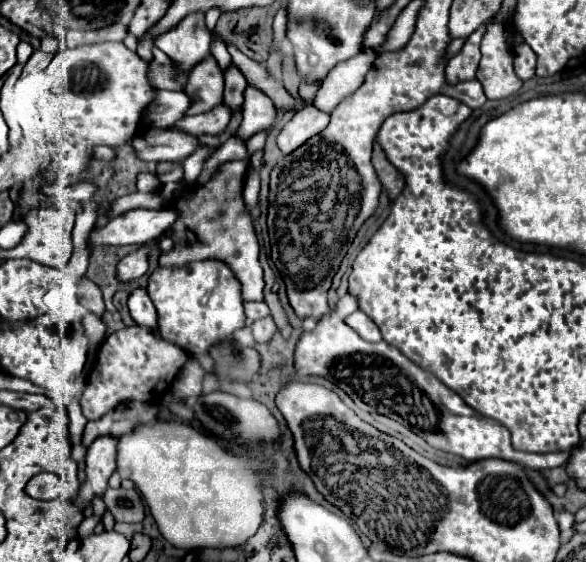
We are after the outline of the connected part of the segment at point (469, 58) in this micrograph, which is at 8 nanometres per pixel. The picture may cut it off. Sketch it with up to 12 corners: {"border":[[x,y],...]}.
{"border":[[485,26],[467,38],[447,64],[449,84],[475,78]]}

